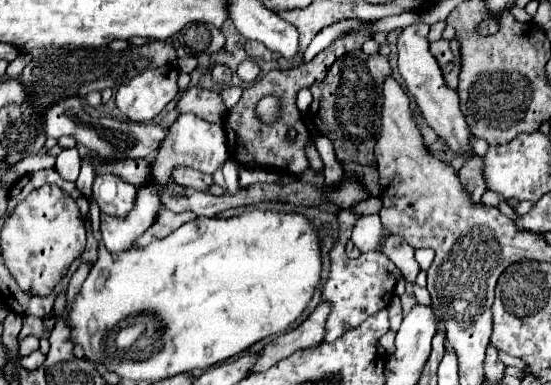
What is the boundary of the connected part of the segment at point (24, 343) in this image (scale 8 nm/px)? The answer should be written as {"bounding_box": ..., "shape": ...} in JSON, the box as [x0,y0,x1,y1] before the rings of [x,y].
{"bounding_box":[19,336,39,356],"shape":[[[27,336],[27,338],[23,338],[21,342],[19,342],[19,354],[21,356],[29,356],[31,352],[35,352],[35,350],[39,350],[39,338],[37,336]]]}

